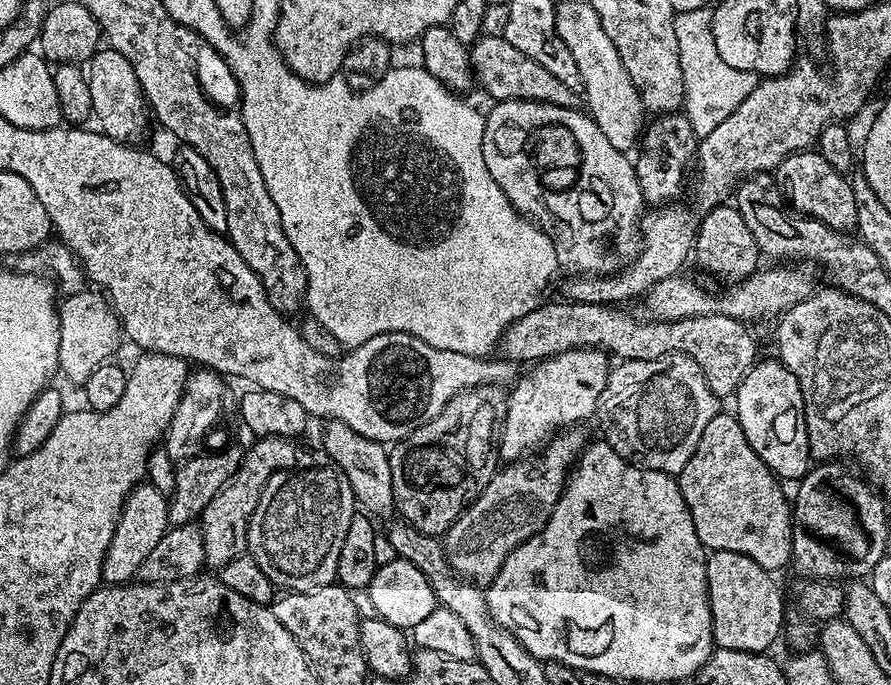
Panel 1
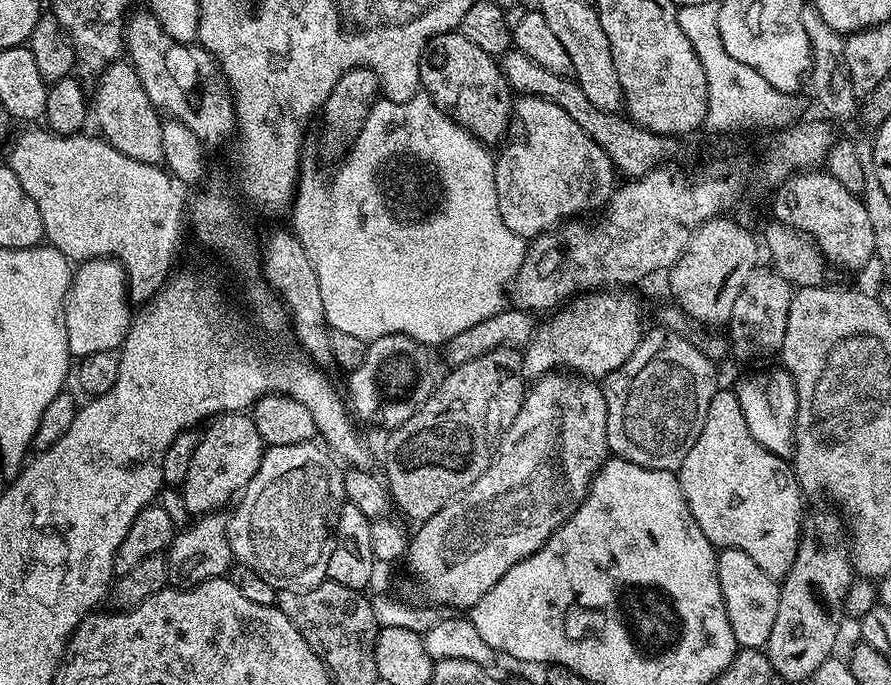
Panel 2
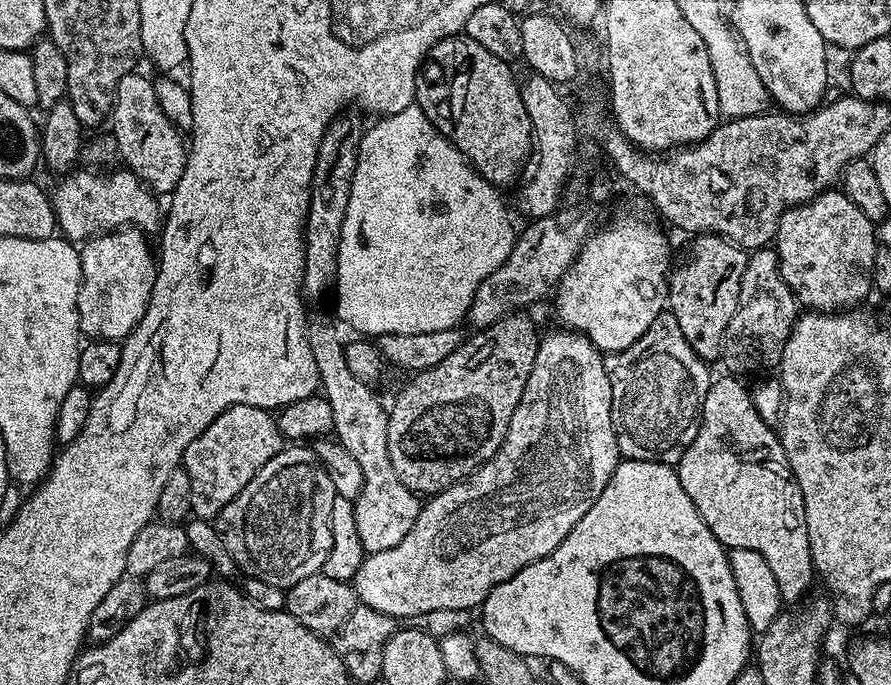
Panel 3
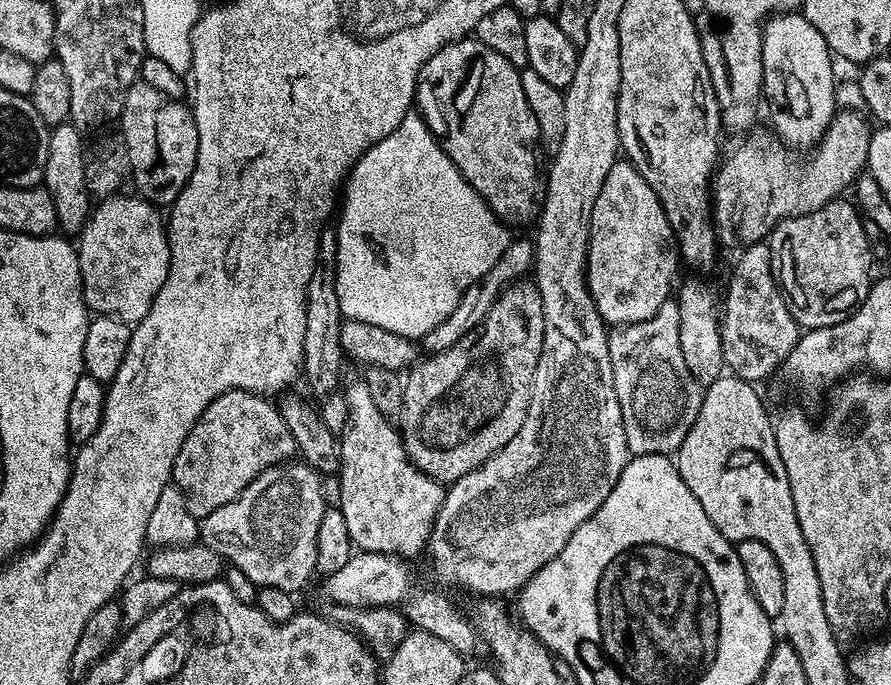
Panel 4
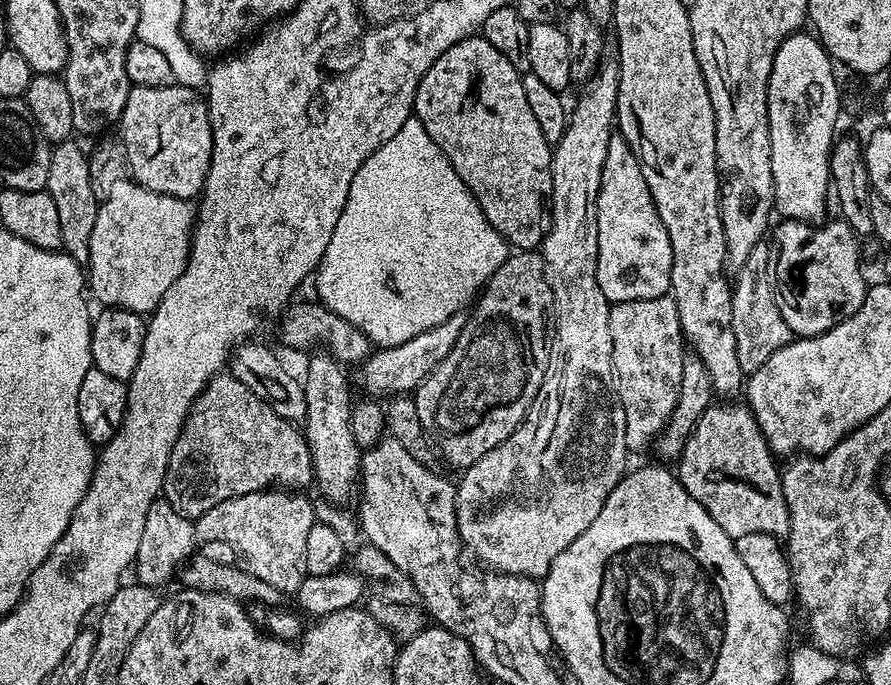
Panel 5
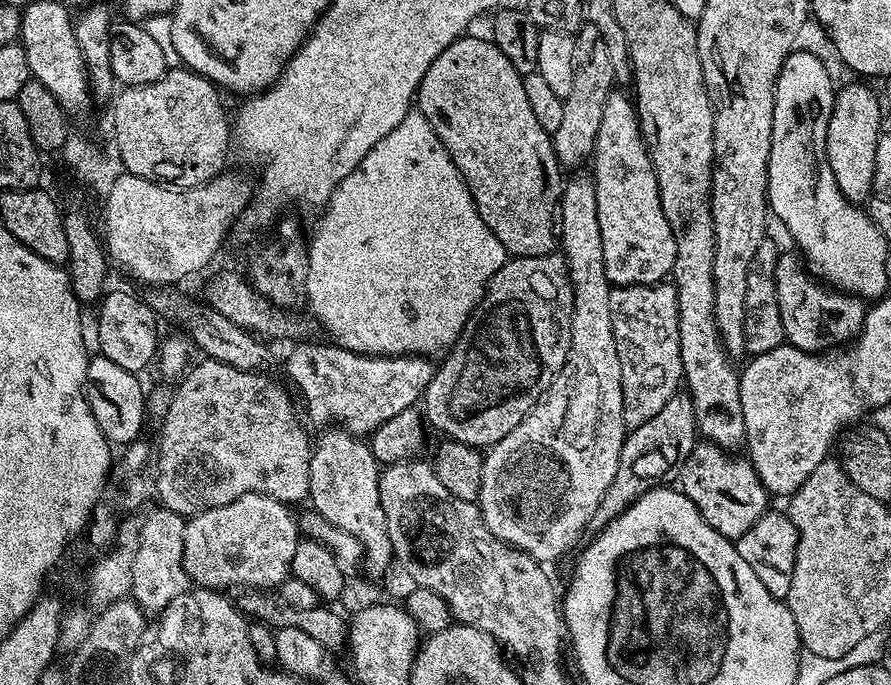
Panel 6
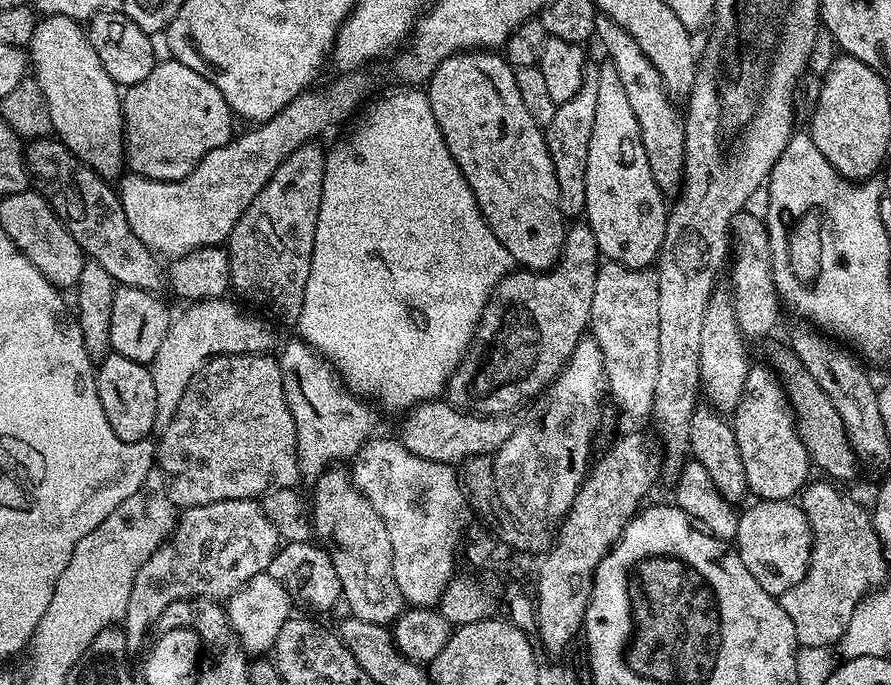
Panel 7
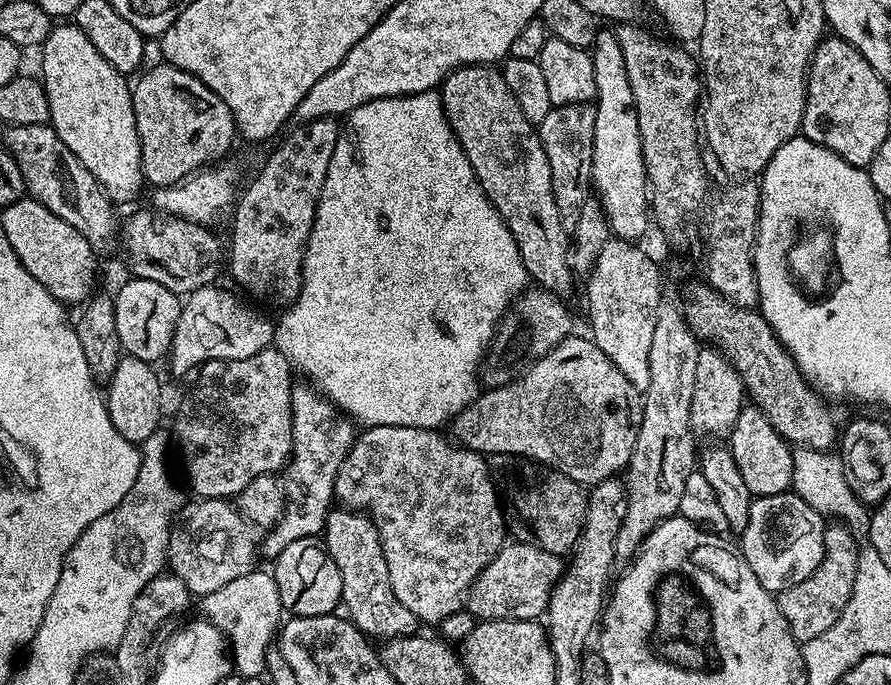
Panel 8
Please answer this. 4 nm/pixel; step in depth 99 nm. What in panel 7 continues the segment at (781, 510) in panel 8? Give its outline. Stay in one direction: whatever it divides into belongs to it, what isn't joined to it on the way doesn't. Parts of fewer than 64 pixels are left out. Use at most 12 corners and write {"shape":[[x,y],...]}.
{"shape":[[795,499],[739,513],[734,547],[779,598],[812,561],[812,527]]}

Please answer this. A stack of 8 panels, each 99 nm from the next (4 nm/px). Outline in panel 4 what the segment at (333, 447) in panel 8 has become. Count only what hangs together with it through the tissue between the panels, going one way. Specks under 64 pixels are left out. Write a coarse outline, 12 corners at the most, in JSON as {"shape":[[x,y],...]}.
{"shape":[[513,239],[502,258],[422,337],[450,350],[486,318],[508,285],[529,275],[533,241]]}

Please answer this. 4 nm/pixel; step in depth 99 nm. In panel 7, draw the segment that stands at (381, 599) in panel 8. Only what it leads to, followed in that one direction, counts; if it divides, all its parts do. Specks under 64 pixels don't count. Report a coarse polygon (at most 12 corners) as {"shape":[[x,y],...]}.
{"shape":[[344,466],[315,477],[310,519],[347,611],[405,611],[386,522]]}

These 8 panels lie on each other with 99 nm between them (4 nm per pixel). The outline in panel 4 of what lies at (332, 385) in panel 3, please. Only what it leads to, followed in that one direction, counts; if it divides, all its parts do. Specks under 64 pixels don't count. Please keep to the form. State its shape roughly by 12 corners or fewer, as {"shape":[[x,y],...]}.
{"shape":[[363,378],[343,385],[340,501],[353,545],[428,547],[445,485]]}

